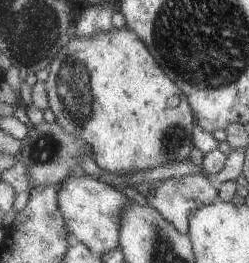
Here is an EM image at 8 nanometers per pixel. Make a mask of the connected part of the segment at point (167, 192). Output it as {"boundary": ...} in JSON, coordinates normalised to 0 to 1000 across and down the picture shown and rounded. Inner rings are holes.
{"boundary":[[[811,654],[618,688],[582,749],[590,776],[743,894],[763,875],[767,814],[880,757],[871,700]]]}

